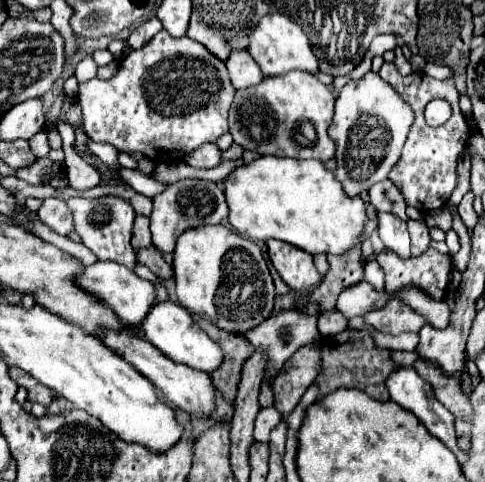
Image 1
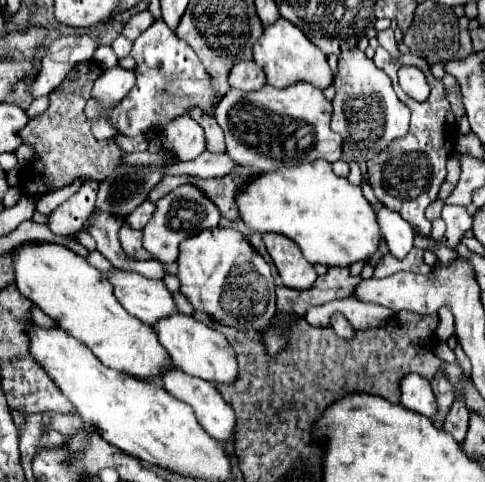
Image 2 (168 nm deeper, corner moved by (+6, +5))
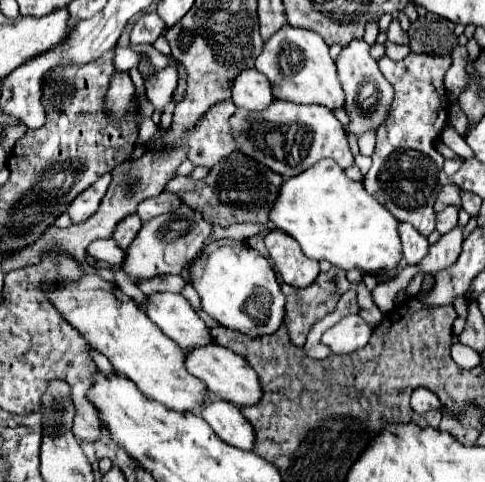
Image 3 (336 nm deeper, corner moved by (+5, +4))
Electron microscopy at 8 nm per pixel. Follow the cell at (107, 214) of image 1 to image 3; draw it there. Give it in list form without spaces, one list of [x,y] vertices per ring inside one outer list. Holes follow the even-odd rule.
[[[159,276],[159,278],[151,278],[147,282],[141,282],[139,288],[145,294],[157,294],[157,292],[181,292],[185,286],[185,280],[181,276]]]

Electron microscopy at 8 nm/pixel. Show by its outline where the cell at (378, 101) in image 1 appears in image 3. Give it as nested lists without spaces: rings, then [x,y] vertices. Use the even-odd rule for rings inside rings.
[[[353,40],[349,46],[343,48],[343,52],[337,58],[339,80],[341,80],[345,96],[347,96],[345,110],[351,118],[347,132],[353,132],[357,136],[363,134],[365,130],[377,130],[383,124],[383,120],[391,108],[391,100],[393,100],[393,88],[391,88],[391,84],[387,84],[387,80],[379,72],[377,60],[371,58],[369,50],[371,50],[371,46],[367,42]]]

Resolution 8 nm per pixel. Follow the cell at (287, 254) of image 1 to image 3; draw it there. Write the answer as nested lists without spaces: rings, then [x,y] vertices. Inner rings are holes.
[[[273,230],[265,236],[265,246],[285,284],[307,288],[311,282],[315,282],[319,274],[319,262],[301,254],[299,244],[289,234]]]

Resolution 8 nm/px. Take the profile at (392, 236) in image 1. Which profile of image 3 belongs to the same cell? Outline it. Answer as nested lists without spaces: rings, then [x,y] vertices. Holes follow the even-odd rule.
[[[403,222],[399,226],[399,234],[401,234],[401,242],[403,242],[403,254],[405,254],[405,260],[413,266],[413,264],[419,264],[425,256],[427,256],[427,250],[429,250],[429,242],[425,236],[421,236],[411,224]]]

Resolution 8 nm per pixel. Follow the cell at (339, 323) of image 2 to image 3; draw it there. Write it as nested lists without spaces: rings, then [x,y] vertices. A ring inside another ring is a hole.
[[[353,314],[353,316],[343,318],[333,328],[329,328],[323,334],[321,342],[327,344],[331,348],[331,352],[335,352],[335,354],[351,354],[369,342],[371,332],[373,332],[373,328],[361,316]]]

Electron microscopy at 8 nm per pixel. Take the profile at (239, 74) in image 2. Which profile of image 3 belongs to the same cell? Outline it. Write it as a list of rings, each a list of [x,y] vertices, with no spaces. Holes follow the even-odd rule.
[[[245,70],[233,84],[233,102],[245,110],[265,110],[273,102],[271,84],[257,70]]]

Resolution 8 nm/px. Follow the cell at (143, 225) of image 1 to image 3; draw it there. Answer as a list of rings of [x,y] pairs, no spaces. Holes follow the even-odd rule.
[[[161,192],[161,194],[157,194],[153,198],[147,198],[145,202],[141,202],[139,208],[137,208],[137,214],[141,216],[143,222],[147,222],[147,220],[151,220],[151,218],[155,218],[159,214],[167,214],[171,210],[177,210],[181,206],[181,202],[183,200],[177,194]]]

